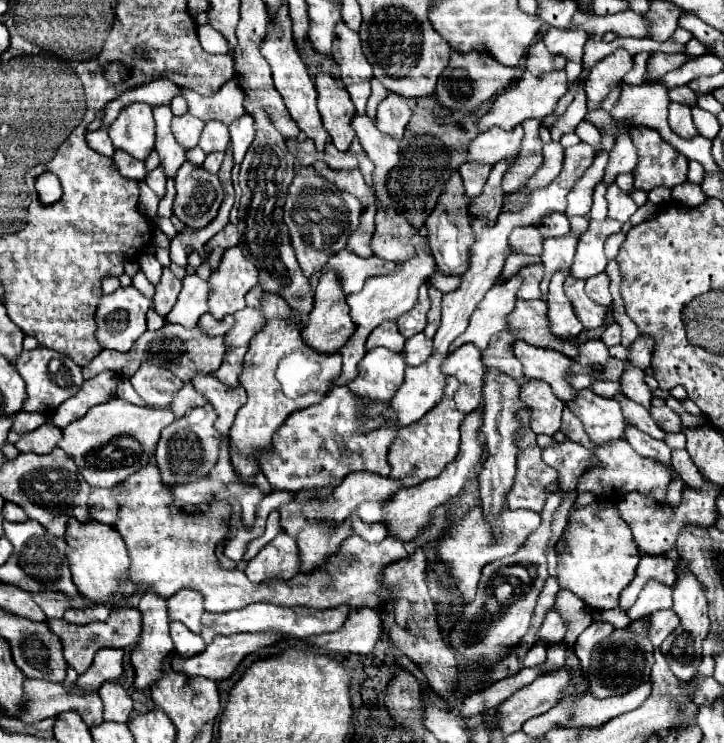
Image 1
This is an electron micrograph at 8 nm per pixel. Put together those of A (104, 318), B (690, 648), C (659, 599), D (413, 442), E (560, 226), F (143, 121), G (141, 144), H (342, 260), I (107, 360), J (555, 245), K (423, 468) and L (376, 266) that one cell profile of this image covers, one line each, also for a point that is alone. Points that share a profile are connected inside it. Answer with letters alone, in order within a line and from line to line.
A
B
C
D K
E
F G
H L
I
J

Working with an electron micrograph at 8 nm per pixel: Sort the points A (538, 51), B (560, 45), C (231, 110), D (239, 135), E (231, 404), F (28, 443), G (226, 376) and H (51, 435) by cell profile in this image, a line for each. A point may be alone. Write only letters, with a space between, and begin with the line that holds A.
A
B
C
D
E
F H
G

